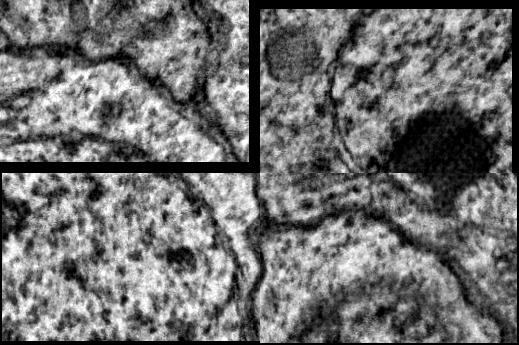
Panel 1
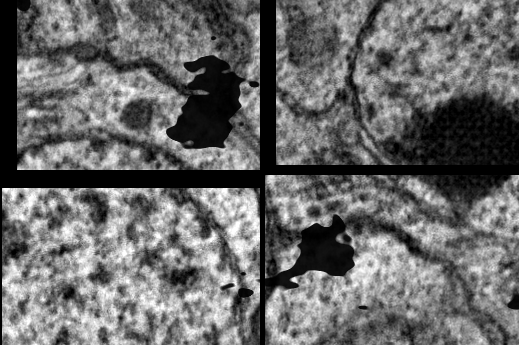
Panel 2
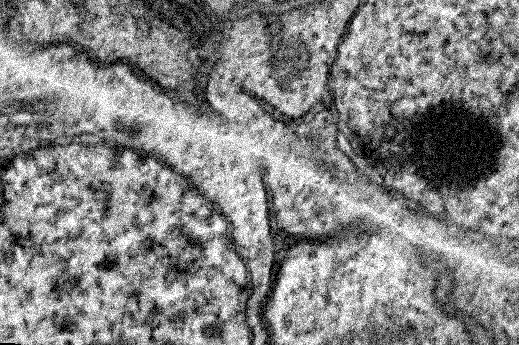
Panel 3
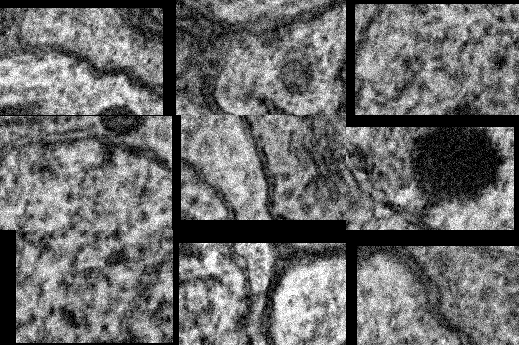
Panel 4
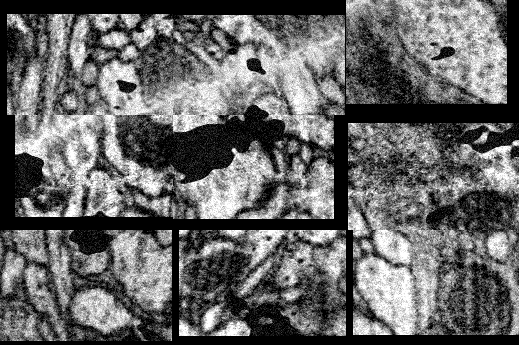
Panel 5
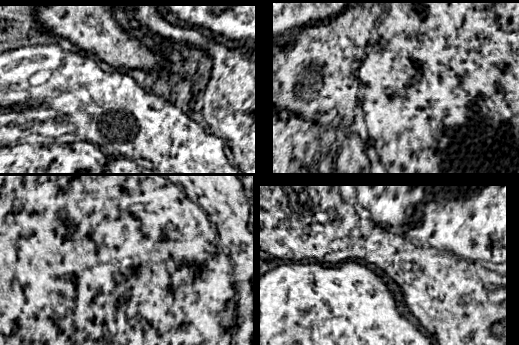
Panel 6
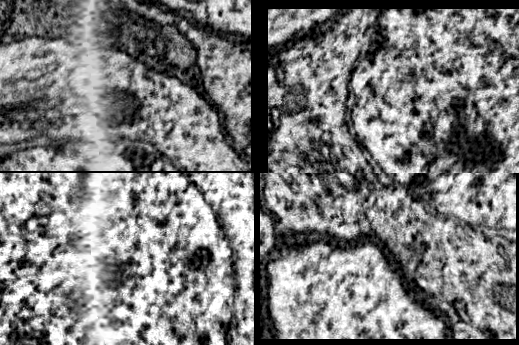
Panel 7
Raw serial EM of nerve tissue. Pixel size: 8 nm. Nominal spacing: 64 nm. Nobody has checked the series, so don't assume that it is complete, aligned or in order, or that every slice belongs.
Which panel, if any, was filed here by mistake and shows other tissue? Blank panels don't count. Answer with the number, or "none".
5

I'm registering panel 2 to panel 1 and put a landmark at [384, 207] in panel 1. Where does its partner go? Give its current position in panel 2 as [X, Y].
[393, 215]

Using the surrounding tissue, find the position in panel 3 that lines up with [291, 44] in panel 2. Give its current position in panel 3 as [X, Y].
[268, 49]

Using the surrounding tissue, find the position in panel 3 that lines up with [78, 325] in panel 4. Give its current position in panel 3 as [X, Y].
[70, 330]

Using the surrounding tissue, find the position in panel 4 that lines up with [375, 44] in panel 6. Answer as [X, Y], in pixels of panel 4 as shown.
[370, 45]

